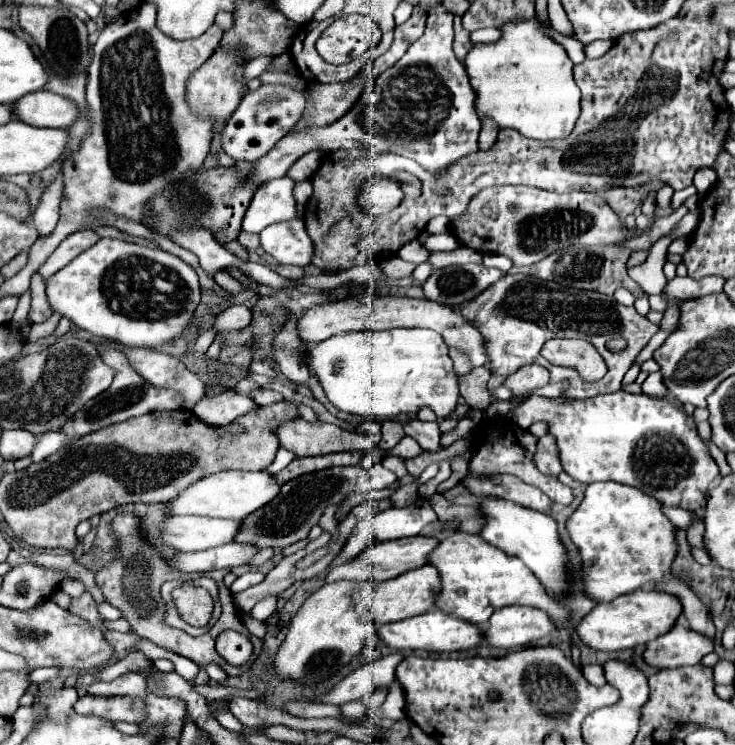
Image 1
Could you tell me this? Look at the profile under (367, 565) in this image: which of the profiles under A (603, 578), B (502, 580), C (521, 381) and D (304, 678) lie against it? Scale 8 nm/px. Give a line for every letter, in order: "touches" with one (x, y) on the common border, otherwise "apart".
A: apart
B: touches (430, 551)
C: apart
D: touches (342, 580)

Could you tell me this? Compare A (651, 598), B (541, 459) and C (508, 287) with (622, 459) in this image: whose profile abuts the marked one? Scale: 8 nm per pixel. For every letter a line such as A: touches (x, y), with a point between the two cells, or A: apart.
A: apart
B: touches (556, 450)
C: touches (590, 397)

